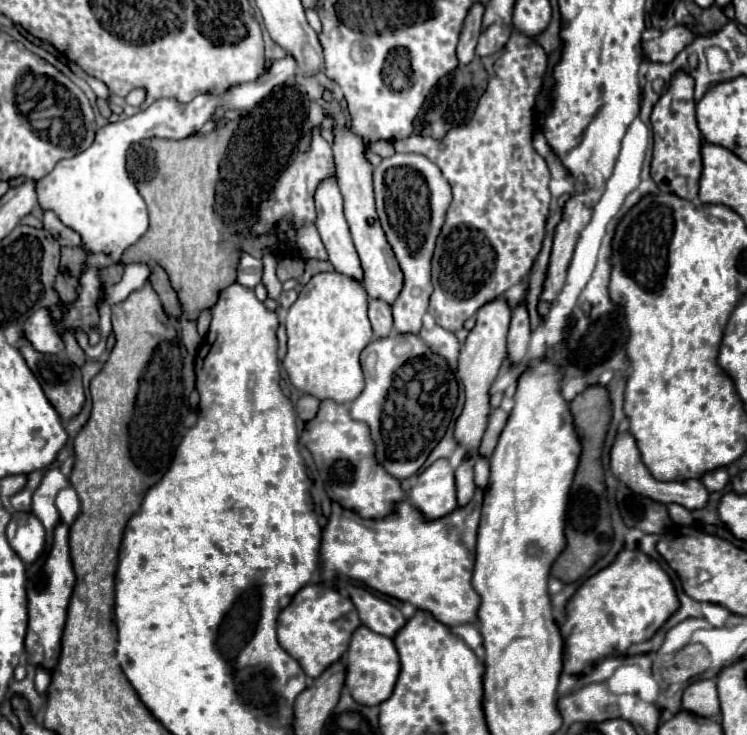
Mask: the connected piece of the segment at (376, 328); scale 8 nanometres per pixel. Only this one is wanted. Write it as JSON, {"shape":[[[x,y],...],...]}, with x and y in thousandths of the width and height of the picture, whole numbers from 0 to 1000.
{"shape":[[[497,408],[494,411],[494,435],[499,444],[499,460],[510,463],[526,454],[526,430],[523,416],[513,408]]]}

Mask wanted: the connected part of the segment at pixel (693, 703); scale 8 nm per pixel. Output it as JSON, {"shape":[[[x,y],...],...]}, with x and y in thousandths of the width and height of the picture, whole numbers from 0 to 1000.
{"shape":[[[930,925],[914,941],[914,963],[933,974],[954,974],[963,969],[957,925]]]}

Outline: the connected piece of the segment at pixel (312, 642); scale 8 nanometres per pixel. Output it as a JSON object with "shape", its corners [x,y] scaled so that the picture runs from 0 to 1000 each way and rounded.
{"shape":[[[411,795],[398,805],[390,822],[373,835],[373,876],[403,903],[414,922],[424,922],[440,903],[459,895],[473,857],[483,849],[473,819],[435,795]]]}

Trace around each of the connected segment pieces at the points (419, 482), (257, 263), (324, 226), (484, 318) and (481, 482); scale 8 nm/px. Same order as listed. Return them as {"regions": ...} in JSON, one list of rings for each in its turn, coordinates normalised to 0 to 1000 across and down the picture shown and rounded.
{"regions":[[[[598,626],[580,629],[564,642],[548,669],[548,683],[569,707],[588,707],[612,691],[609,648]]],[[[320,343],[317,386],[339,395],[349,384],[349,373],[352,373],[349,354],[341,351],[341,348],[336,348],[336,346],[331,346],[331,343]]],[[[435,245],[435,250],[430,250],[430,256],[424,259],[422,267],[422,283],[424,283],[424,313],[430,318],[430,327],[435,332],[435,340],[440,346],[440,356],[446,359],[448,370],[467,376],[470,381],[486,386],[486,365],[483,365],[483,354],[478,348],[478,340],[470,329],[470,318],[467,318],[467,307],[465,299],[459,294],[459,272],[456,272],[456,261],[448,245]]],[[[660,408],[660,414],[649,414],[649,419],[644,419],[639,424],[639,441],[636,446],[628,452],[617,482],[614,482],[614,495],[612,495],[612,512],[620,520],[622,528],[622,552],[617,566],[609,574],[609,599],[617,610],[622,610],[625,623],[636,620],[647,596],[647,588],[652,582],[652,569],[657,561],[657,547],[655,547],[655,528],[679,484],[679,449],[681,449],[681,435],[684,435],[684,419],[679,416],[679,411],[671,408]]],[[[649,620],[636,623],[636,659],[649,664],[655,656],[655,626]]]]}

